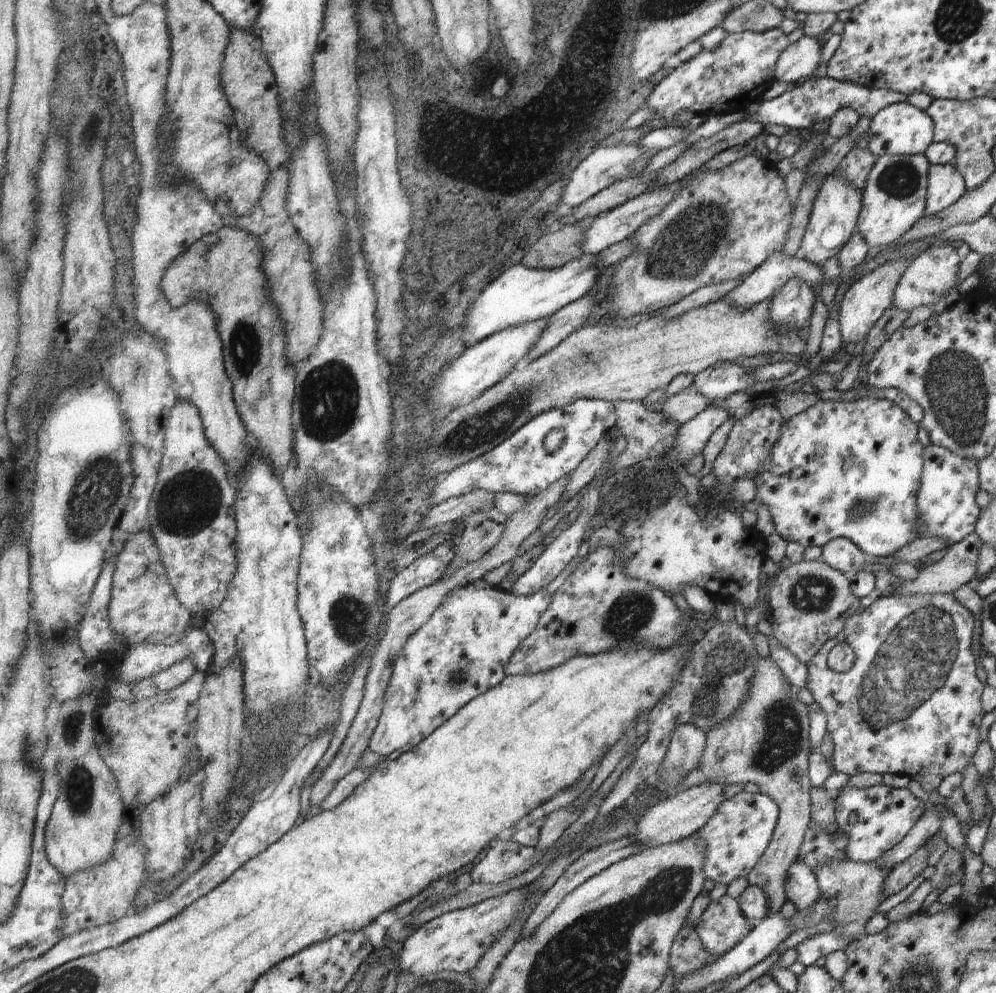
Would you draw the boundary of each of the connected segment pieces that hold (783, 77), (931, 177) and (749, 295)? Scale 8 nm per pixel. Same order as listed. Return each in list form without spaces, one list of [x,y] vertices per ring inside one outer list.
[[[803,35],[799,40],[789,43],[779,54],[773,68],[774,82],[797,84],[808,79],[817,68],[820,55],[821,47],[815,37]]]
[[[932,165],[927,170],[924,216],[933,216],[953,204],[966,191],[963,179],[954,165]]]
[[[779,250],[778,252],[773,252],[771,256],[767,256],[766,260],[757,269],[749,273],[747,278],[743,278],[733,290],[729,290],[722,298],[731,308],[747,310],[747,308],[751,308],[751,306],[755,306],[755,304],[759,304],[763,300],[769,300],[791,278],[797,278],[797,280],[809,284],[811,288],[817,288],[817,286],[820,287],[823,284],[823,272],[821,272],[820,265],[811,264],[800,258],[799,255],[785,256]]]

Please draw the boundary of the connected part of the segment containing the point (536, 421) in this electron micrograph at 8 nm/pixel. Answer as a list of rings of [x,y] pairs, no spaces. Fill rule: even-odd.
[[[581,399],[563,406],[562,410],[553,408],[543,412],[487,454],[452,470],[443,480],[439,480],[430,492],[431,504],[434,507],[479,489],[534,497],[561,478],[574,473],[585,457],[602,441],[602,437],[617,426],[615,403],[601,399]],[[558,427],[563,430],[566,440],[556,453],[549,454],[545,448],[545,438]]]

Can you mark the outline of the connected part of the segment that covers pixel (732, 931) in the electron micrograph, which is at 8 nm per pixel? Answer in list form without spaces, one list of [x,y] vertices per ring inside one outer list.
[[[722,895],[705,907],[696,930],[703,950],[719,956],[737,945],[753,925],[739,910],[736,899]]]

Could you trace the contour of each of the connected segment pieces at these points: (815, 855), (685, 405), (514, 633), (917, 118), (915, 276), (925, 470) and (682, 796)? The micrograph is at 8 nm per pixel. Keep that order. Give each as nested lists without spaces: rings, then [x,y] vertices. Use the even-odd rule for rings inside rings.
[[[809,820],[795,859],[805,862],[811,868],[811,872],[814,872],[815,868],[821,864],[847,861],[845,846],[847,846],[847,838],[845,834],[841,834],[840,829],[833,834],[825,834],[821,828],[813,826]]]
[[[690,383],[686,384],[686,388],[682,391],[667,397],[660,408],[663,414],[667,414],[667,418],[671,418],[679,425],[685,425],[686,422],[701,414],[708,404],[709,400],[695,388],[693,383]]]
[[[481,579],[447,596],[447,600],[439,606],[431,620],[409,638],[404,652],[393,662],[391,682],[385,693],[385,706],[373,733],[370,750],[381,756],[389,756],[395,750],[406,752],[418,747],[463,706],[501,684],[506,677],[511,657],[523,641],[535,632],[539,620],[551,606],[553,595],[545,588],[531,596],[519,596],[501,586],[491,586]]]
[[[893,103],[881,108],[873,115],[867,134],[869,136],[867,150],[875,156],[881,157],[891,154],[913,156],[924,154],[927,146],[933,141],[933,123],[925,111],[919,110],[911,104]]]
[[[931,244],[916,257],[910,259],[907,268],[903,270],[895,292],[893,292],[893,308],[901,312],[911,312],[917,306],[931,306],[935,304],[941,292],[949,290],[959,270],[959,256],[955,245],[933,246]]]
[[[931,443],[923,447],[920,485],[917,491],[917,536],[935,536],[947,544],[959,542],[974,532],[980,508],[975,504],[975,492],[980,488],[975,460],[961,458],[949,450]]]
[[[701,784],[669,796],[660,802],[659,806],[651,808],[635,826],[633,833],[639,838],[639,844],[643,844],[646,848],[657,847],[694,836],[710,821],[715,810],[719,810],[719,804],[726,799],[723,795],[724,789],[725,786],[721,784]]]

